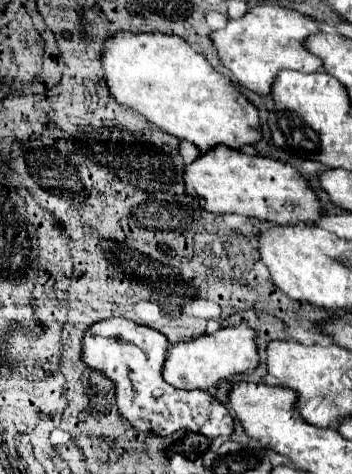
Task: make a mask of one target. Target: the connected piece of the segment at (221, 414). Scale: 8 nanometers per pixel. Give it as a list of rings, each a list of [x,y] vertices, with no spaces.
[[[107,318],[91,324],[83,334],[81,362],[107,376],[115,384],[115,402],[119,414],[129,420],[135,430],[149,434],[173,434],[175,430],[189,430],[213,440],[233,432],[233,418],[229,410],[219,404],[209,392],[179,390],[161,378],[167,338],[147,326],[139,326],[125,318]]]

